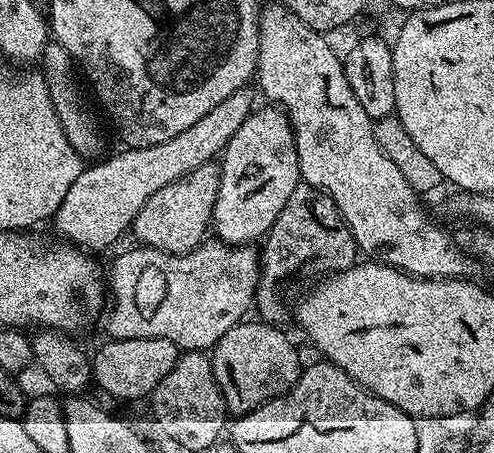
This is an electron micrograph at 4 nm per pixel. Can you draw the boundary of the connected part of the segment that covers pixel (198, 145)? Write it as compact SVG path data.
M243 87L230 94L226 102L218 102L210 114L198 118L190 130L182 130L182 134L170 138L170 142L158 142L145 148L125 147L117 156L97 159L92 162L97 164L85 166L78 178L74 178L74 186L70 186L66 198L62 198L62 206L58 206L54 217L54 225L64 235L63 239L92 254L100 254L103 248L110 247L123 232L131 229L138 210L142 210L162 186L170 186L170 182L190 174L190 170L198 170L198 166L213 163L223 153L230 138L238 134L238 126L254 111L248 91Z

